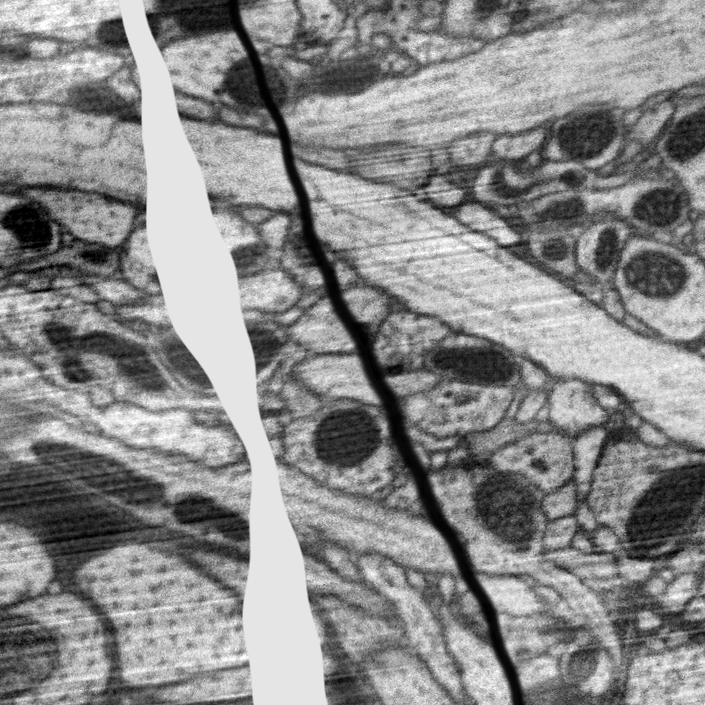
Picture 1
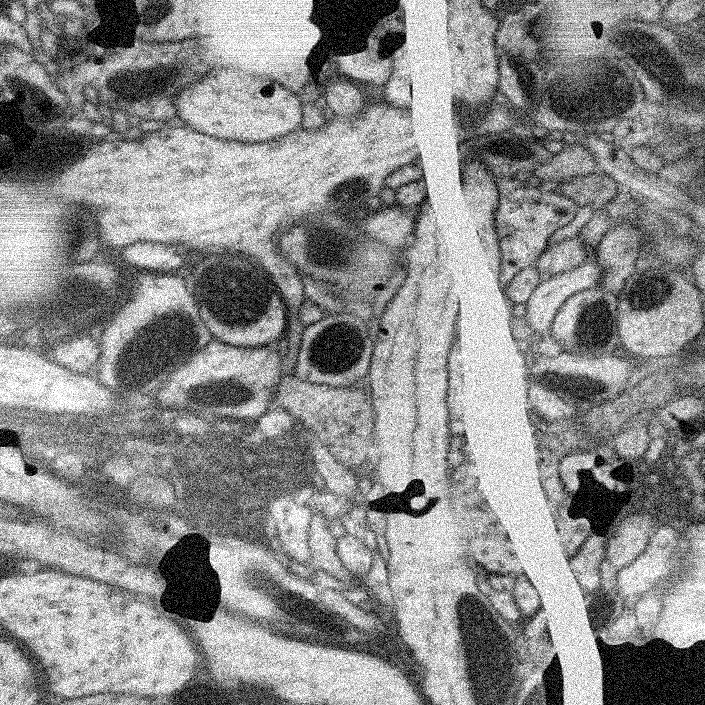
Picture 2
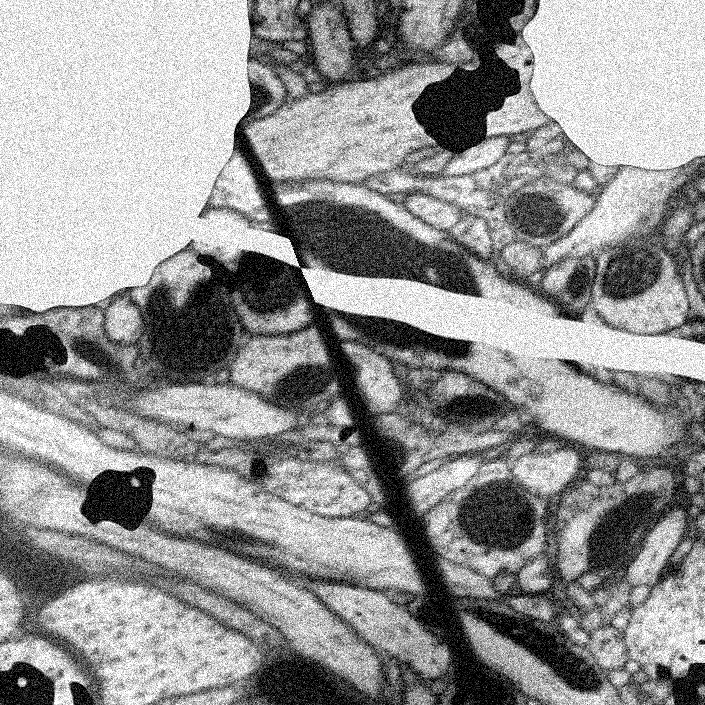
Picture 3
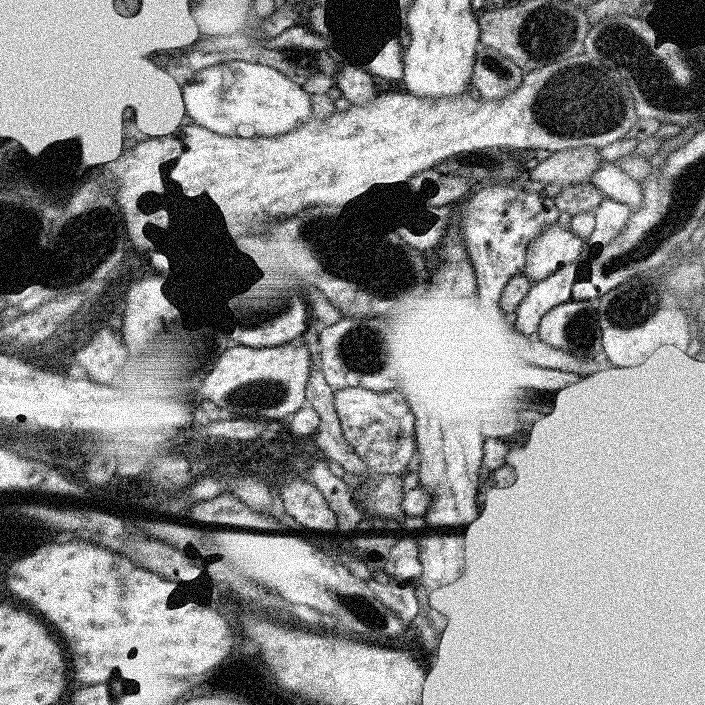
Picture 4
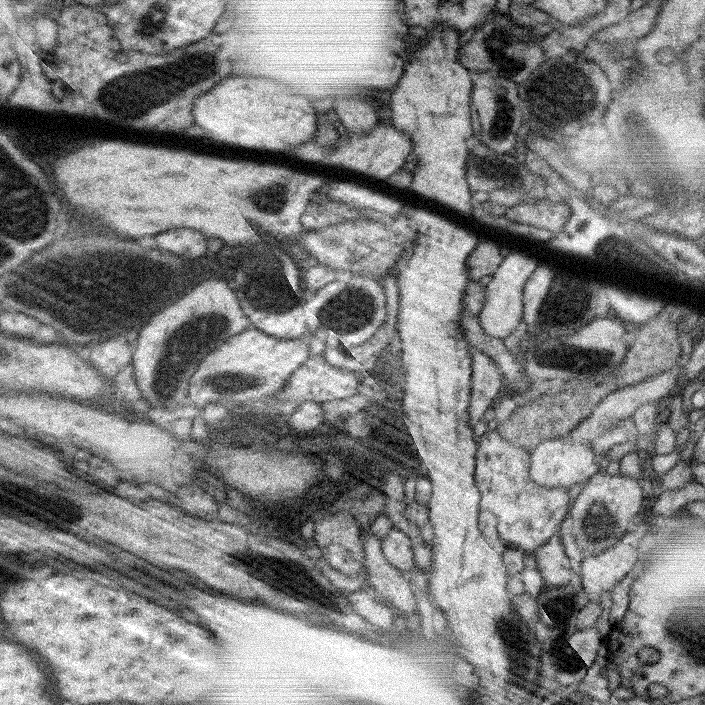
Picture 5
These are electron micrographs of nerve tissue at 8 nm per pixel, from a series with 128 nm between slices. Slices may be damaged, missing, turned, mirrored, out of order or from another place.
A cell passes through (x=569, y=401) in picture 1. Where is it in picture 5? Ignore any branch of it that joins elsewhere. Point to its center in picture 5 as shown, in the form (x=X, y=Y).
(x=559, y=464)

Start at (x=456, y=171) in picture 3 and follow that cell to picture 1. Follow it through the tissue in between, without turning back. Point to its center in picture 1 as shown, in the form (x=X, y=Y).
(x=507, y=147)

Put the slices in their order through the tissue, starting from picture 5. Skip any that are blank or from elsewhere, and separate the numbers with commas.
5, 2, 4, 3, 1

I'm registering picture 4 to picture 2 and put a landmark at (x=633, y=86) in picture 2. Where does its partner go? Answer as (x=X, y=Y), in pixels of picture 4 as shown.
(x=621, y=94)

